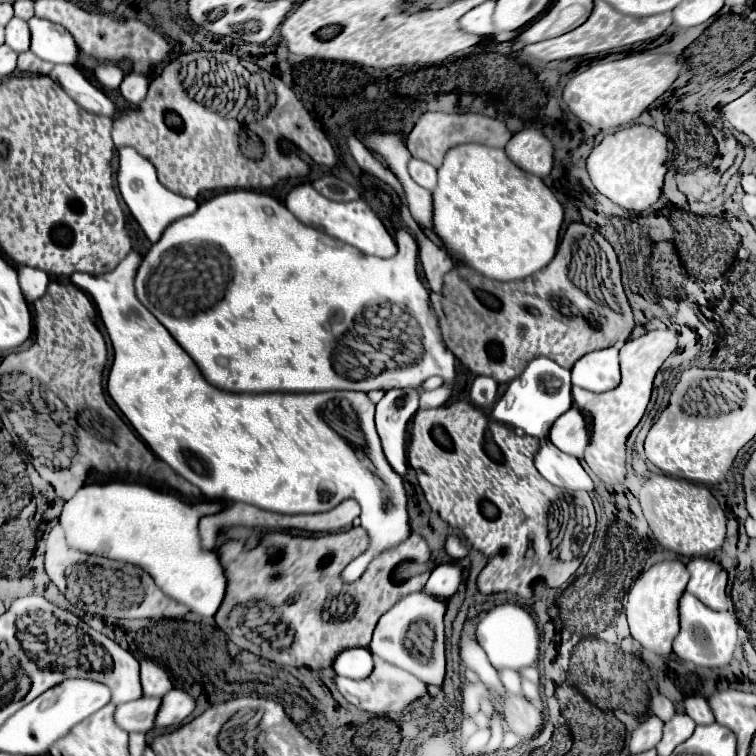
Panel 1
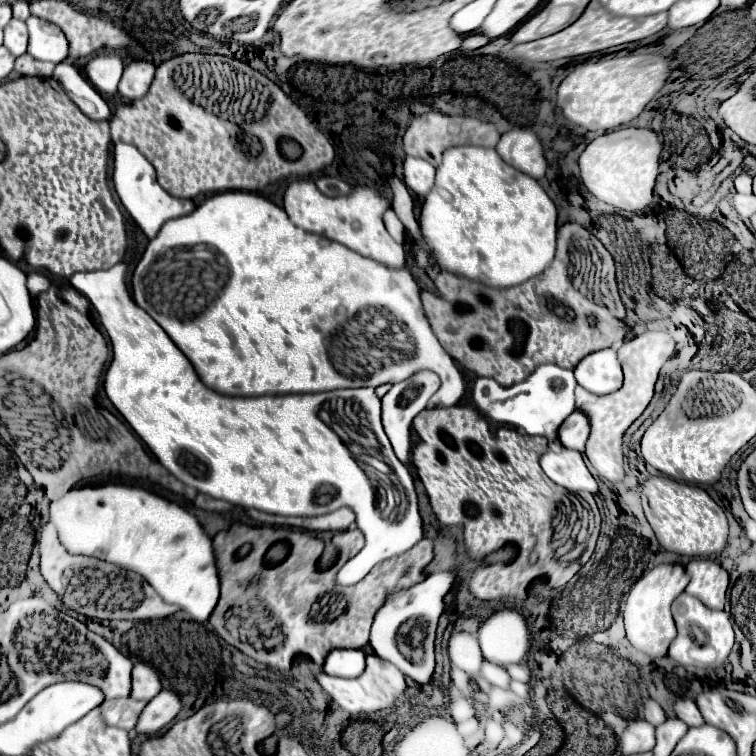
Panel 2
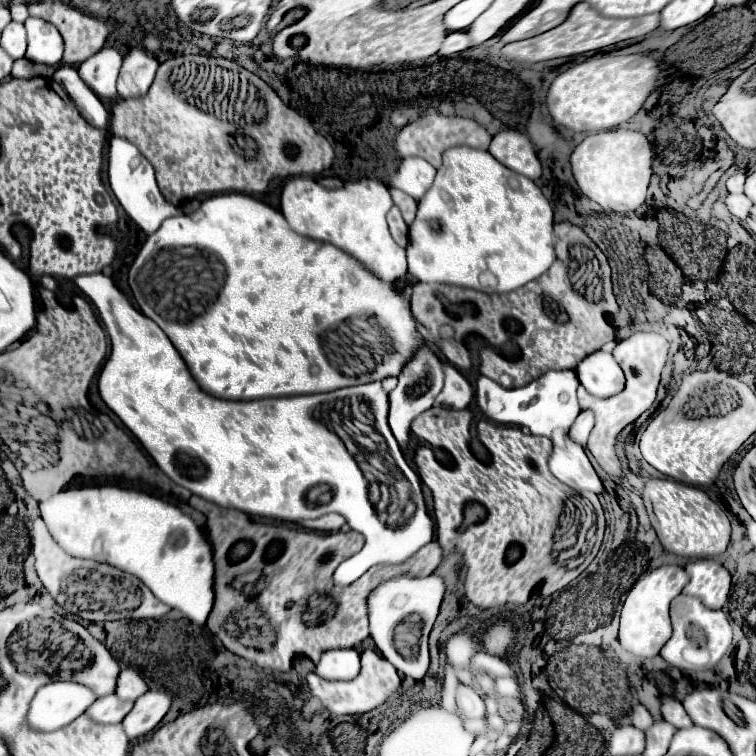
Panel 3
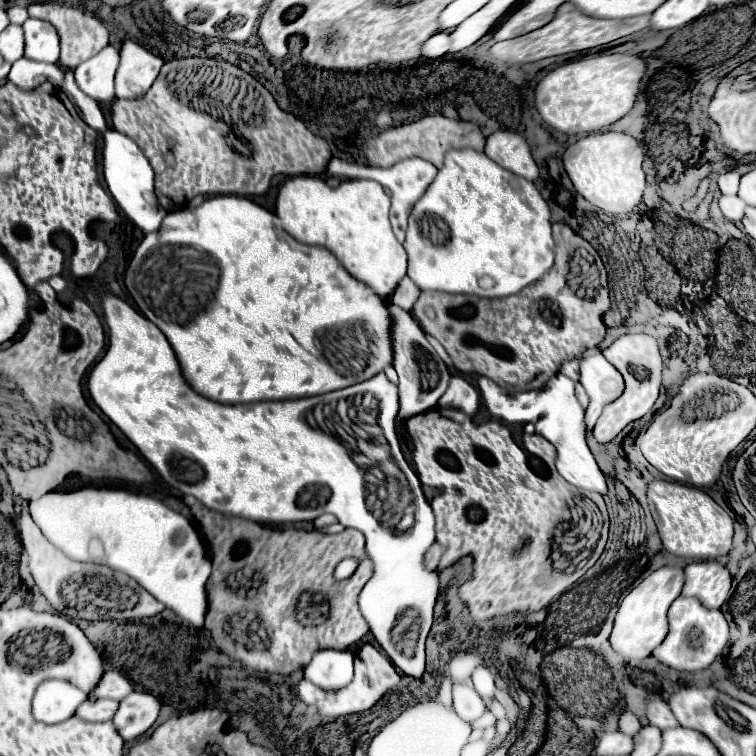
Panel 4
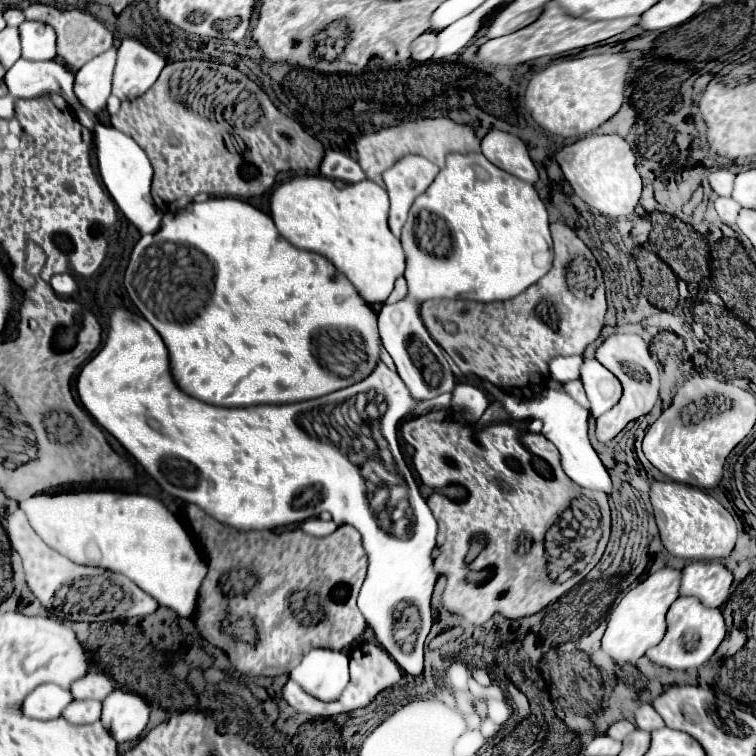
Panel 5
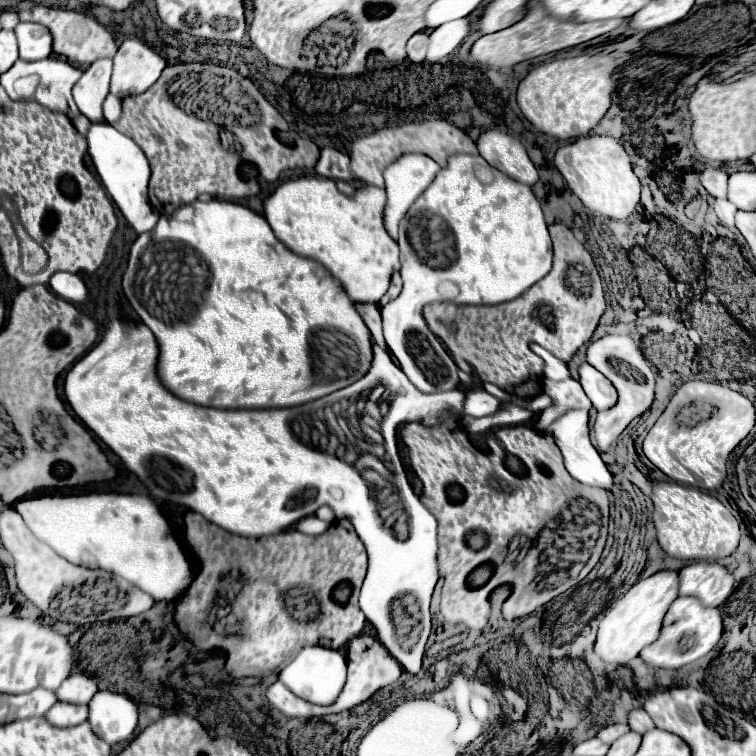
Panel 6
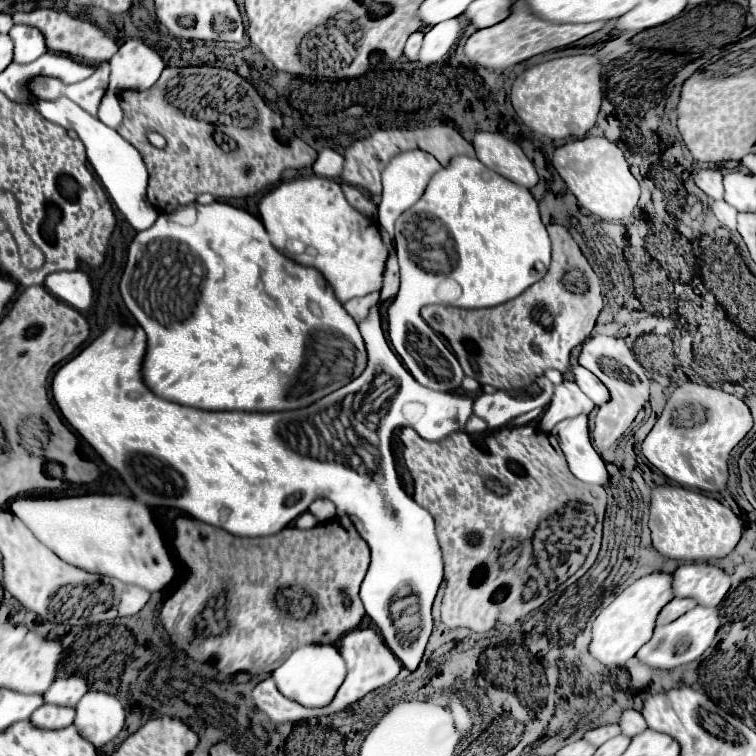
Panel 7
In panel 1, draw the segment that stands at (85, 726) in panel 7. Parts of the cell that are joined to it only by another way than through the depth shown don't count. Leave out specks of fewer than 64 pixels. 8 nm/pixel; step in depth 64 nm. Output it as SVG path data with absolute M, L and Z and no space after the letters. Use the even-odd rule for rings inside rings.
M172 690L164 696L164 702L160 706L156 726L166 728L166 726L176 726L182 724L196 708L196 698L190 696L184 690Z

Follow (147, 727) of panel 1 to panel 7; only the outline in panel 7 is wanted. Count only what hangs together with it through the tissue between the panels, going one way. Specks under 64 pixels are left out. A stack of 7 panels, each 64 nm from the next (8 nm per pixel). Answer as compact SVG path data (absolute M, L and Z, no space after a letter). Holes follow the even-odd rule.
M44 704L42 708L38 708L34 714L32 714L32 722L38 726L38 728L50 728L50 730L56 730L56 728L64 728L64 726L70 726L72 720L76 716L76 710L74 708L64 708L64 706L56 706L56 704Z

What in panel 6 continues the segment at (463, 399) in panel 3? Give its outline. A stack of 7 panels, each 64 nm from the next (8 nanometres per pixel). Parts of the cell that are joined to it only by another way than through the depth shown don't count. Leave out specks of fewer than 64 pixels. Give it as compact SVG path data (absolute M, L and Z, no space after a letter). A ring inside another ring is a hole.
M466 390L464 392L464 412L466 416L472 418L480 418L480 416L488 416L494 414L498 410L498 400L488 394L486 390Z

